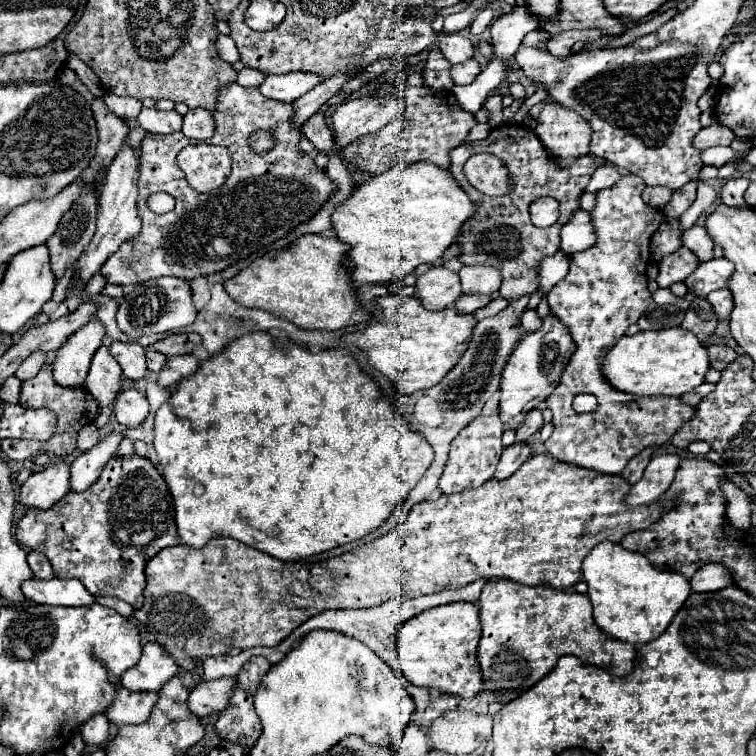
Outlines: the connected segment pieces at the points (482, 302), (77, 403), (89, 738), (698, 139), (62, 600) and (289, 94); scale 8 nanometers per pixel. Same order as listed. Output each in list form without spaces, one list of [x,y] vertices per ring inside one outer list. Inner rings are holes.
[[[463,294],[463,296],[453,304],[453,308],[455,308],[459,314],[473,314],[477,308],[487,306],[489,300],[491,300],[491,296],[467,296],[467,294]]]
[[[43,366],[41,372],[31,378],[31,380],[25,380],[23,382],[23,388],[21,388],[21,398],[19,398],[19,404],[21,406],[27,406],[27,408],[49,408],[57,414],[57,428],[55,428],[55,434],[47,440],[47,442],[41,442],[41,448],[43,452],[53,452],[57,456],[67,456],[75,450],[75,440],[77,440],[77,432],[89,424],[95,414],[97,414],[97,404],[93,400],[93,396],[89,392],[83,392],[85,388],[59,388],[55,382],[53,382],[53,376],[51,376],[51,366]]]
[[[105,714],[93,716],[91,720],[87,720],[87,724],[83,724],[81,728],[81,736],[85,744],[91,744],[91,746],[105,744],[109,738],[109,720],[105,718]]]
[[[711,124],[697,132],[697,136],[693,138],[693,148],[705,150],[711,146],[729,146],[733,138],[735,138],[735,134],[731,132],[731,128],[727,128],[723,124]]]
[[[31,578],[21,584],[23,594],[27,600],[37,604],[51,604],[51,606],[87,606],[95,602],[85,586],[75,578],[51,578],[39,580]]]
[[[289,72],[279,76],[267,76],[259,86],[259,92],[277,102],[293,102],[311,88],[319,84],[319,76],[311,76],[307,72]]]

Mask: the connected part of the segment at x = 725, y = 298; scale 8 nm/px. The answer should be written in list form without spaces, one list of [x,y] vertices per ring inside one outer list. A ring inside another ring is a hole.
[[[727,288],[723,290],[715,290],[715,292],[709,292],[707,294],[707,300],[709,304],[713,306],[713,312],[719,320],[725,320],[731,316],[731,310],[733,310],[733,298],[731,298],[731,292]]]

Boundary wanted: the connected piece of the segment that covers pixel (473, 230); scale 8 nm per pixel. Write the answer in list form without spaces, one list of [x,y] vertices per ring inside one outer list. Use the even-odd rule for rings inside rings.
[[[515,122],[499,124],[497,128],[491,130],[489,138],[485,138],[481,142],[475,142],[471,146],[461,144],[461,146],[453,148],[449,158],[451,158],[453,178],[467,192],[469,200],[477,206],[475,216],[463,224],[463,228],[457,236],[455,244],[459,244],[459,248],[461,248],[459,260],[465,266],[475,266],[475,264],[495,266],[503,276],[499,296],[509,302],[513,302],[525,294],[533,294],[539,288],[539,282],[537,282],[539,260],[543,256],[559,250],[559,244],[561,244],[559,230],[569,220],[571,212],[579,208],[577,200],[579,200],[587,180],[591,178],[591,174],[595,172],[595,168],[599,164],[591,156],[585,154],[585,156],[579,156],[573,164],[561,166],[559,160],[555,156],[551,156],[543,144],[539,144],[539,136],[535,136],[533,128],[529,128],[525,124],[515,124]],[[477,152],[489,152],[503,160],[503,164],[509,170],[507,194],[485,196],[467,182],[467,178],[463,174],[463,164],[467,162],[467,158],[471,154],[477,154]],[[543,196],[551,196],[559,202],[559,220],[547,228],[537,228],[529,220],[529,204]]]

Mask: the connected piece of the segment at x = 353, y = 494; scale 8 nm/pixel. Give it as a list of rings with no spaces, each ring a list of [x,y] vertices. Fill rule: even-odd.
[[[253,332],[233,340],[219,356],[205,360],[195,374],[179,382],[171,400],[167,400],[167,404],[163,404],[163,408],[159,408],[155,416],[155,452],[159,456],[163,478],[175,502],[175,524],[183,544],[201,548],[213,536],[229,536],[283,562],[305,560],[341,544],[359,540],[361,536],[379,528],[379,524],[383,524],[387,516],[409,496],[409,492],[433,460],[433,448],[427,444],[427,440],[423,440],[419,432],[413,432],[403,416],[381,398],[379,386],[361,372],[347,350],[339,348],[311,352],[297,346],[291,346],[289,350],[275,348],[267,332]]]

